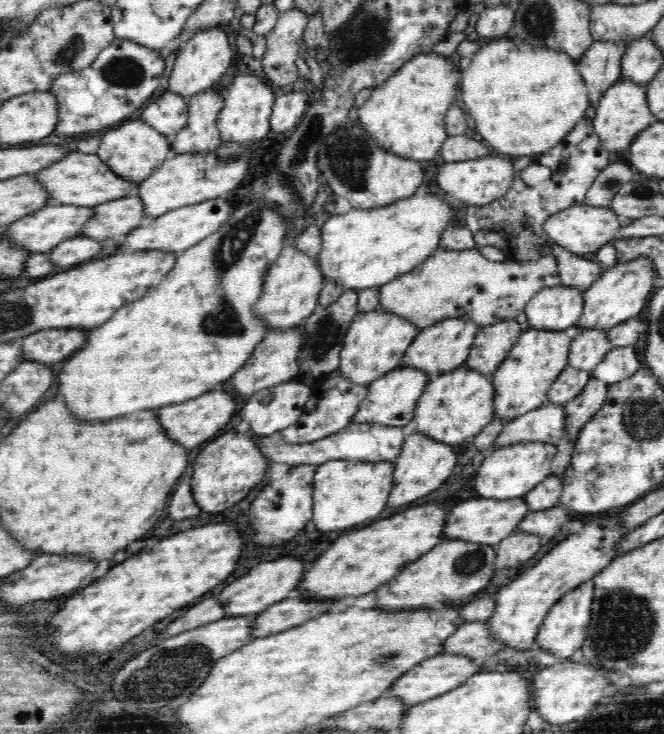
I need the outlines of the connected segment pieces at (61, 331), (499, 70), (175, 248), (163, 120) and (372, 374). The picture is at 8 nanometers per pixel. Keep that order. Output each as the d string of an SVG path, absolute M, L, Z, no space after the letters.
M58 328L40 330L22 339L23 360L33 360L40 364L56 364L85 344L88 332L78 328Z
M510 36L482 45L475 52L470 65L462 73L460 104L468 108L470 116L476 120L478 134L482 134L486 144L492 146L498 154L512 158L540 155L554 148L554 144L562 142L566 132L570 132L570 128L584 119L590 105L589 94L577 70L577 62L568 54L549 48L534 48L525 42L516 46L516 42L506 38Z
M222 197L183 206L166 212L166 214L155 219L144 218L128 236L120 240L119 252L159 250L180 254L181 251L214 234L232 216L234 208L226 200L220 200L220 198Z
M170 90L160 91L140 111L142 121L166 138L178 135L187 124L188 105L182 95Z
M381 306L370 312L359 312L352 319L343 342L339 373L354 384L366 386L374 382L386 372L403 366L406 349L419 332L415 324L386 312Z

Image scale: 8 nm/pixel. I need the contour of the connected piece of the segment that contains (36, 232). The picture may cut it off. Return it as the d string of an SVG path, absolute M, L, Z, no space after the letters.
M49 203L29 215L23 216L12 224L7 225L5 237L20 248L36 252L50 252L57 244L81 236L82 229L93 215L93 207L80 207L72 204Z

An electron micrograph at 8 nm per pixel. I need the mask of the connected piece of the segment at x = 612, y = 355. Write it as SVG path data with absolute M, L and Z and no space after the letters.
M632 344L616 347L596 365L589 373L594 378L611 385L634 375L640 368L640 361L636 359L636 353Z

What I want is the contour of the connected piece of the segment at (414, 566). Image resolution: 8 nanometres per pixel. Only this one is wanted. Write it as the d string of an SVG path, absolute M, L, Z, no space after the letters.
M448 540L438 544L428 554L408 564L394 580L376 590L376 606L382 610L418 610L434 608L438 602L470 598L488 586L494 574L496 552L486 544L468 544L462 540Z

